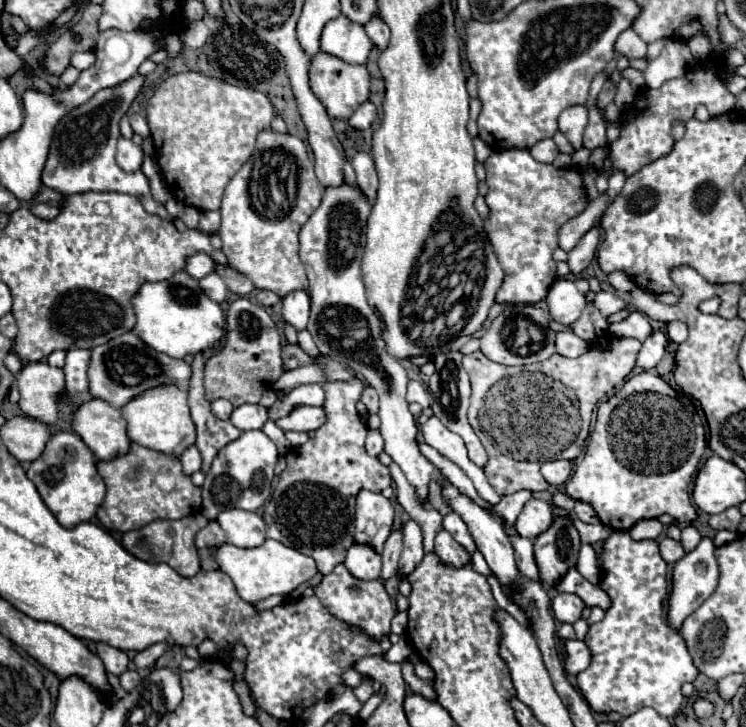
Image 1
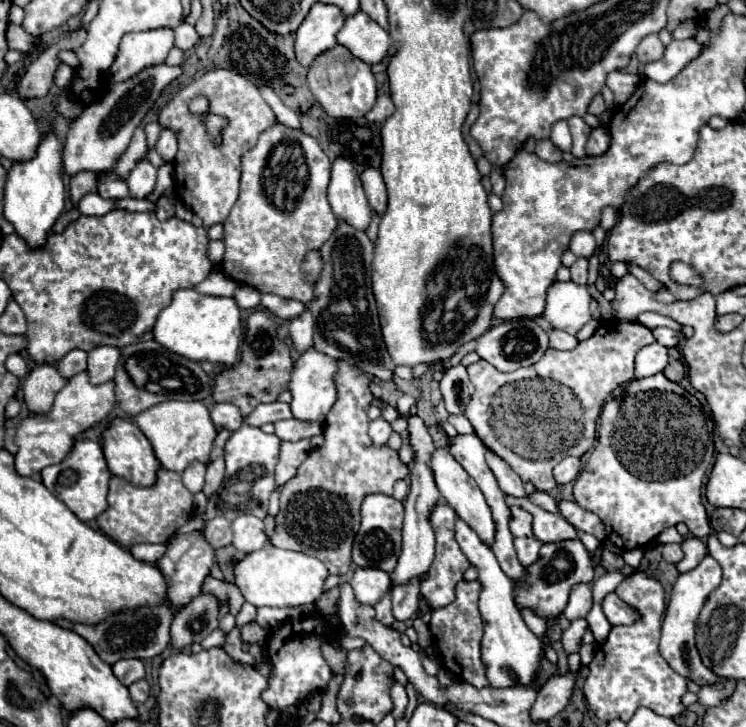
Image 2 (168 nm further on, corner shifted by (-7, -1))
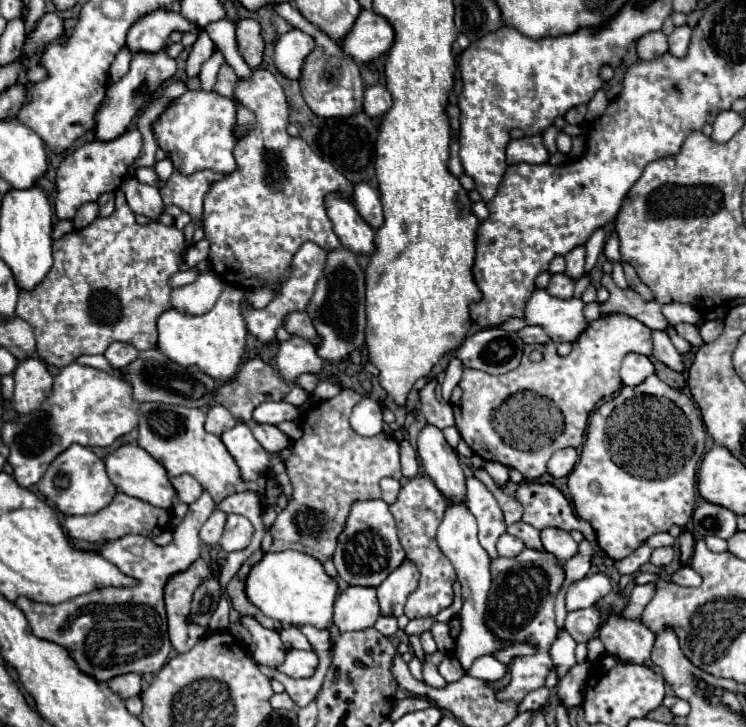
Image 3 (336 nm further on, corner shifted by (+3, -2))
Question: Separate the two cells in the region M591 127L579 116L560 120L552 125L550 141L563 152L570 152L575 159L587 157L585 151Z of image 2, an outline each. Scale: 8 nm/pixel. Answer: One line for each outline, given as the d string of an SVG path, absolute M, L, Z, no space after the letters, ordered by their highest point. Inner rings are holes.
M579 116L569 117L567 122L573 140L571 154L574 155L573 157L575 157L575 159L587 157L585 147L591 127L589 127L589 125Z
M560 120L552 125L550 141L563 152L570 152L573 144L567 120Z

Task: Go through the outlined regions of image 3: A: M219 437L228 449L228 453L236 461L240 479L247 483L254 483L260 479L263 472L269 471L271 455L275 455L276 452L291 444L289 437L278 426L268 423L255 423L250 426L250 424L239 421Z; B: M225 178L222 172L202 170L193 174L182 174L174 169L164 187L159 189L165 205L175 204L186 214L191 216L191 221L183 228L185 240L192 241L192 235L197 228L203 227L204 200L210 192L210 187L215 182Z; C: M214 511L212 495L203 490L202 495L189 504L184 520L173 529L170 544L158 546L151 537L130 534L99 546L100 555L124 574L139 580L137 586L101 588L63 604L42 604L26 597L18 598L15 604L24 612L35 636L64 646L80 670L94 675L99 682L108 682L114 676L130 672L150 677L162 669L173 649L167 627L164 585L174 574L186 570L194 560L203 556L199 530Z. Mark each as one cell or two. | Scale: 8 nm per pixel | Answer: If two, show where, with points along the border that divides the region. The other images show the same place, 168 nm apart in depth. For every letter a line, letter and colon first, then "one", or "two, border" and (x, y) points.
A: two, border (251, 426), (250, 429), (255, 439), (270, 455)
B: one
C: one

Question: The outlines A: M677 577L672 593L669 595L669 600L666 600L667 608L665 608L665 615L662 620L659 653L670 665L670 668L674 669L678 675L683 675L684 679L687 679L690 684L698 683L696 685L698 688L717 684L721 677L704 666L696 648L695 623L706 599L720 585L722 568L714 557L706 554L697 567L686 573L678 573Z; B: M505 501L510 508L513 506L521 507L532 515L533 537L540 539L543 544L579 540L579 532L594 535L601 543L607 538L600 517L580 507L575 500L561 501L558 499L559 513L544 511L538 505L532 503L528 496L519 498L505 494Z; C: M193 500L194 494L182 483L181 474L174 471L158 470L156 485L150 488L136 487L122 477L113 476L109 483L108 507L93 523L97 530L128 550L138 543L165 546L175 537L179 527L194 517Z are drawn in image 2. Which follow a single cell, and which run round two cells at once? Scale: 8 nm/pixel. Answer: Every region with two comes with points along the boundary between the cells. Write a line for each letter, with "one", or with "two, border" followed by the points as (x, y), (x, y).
A: one
B: two, border (558, 514), (563, 516), (579, 531)
C: one

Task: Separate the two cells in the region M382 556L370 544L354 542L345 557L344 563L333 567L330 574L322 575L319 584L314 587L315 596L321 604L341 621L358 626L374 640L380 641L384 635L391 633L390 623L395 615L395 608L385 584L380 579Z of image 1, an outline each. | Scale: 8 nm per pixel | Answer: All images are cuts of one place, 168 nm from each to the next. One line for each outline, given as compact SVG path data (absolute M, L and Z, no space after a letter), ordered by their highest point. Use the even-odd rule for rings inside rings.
M354 542L344 560L344 565L354 578L372 581L380 578L382 570L382 556L370 544Z
M339 563L333 567L330 574L322 575L319 584L314 587L314 595L319 598L325 608L331 611L331 614L341 621L358 626L371 638L380 641L381 637L391 633L390 623L395 615L395 608L383 583L384 581L380 578L372 581L354 578L344 563Z

